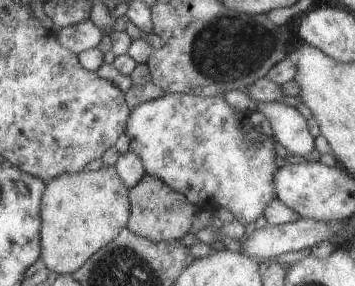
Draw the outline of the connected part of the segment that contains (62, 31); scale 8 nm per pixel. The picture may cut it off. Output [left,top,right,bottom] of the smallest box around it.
[54,20,104,55]

